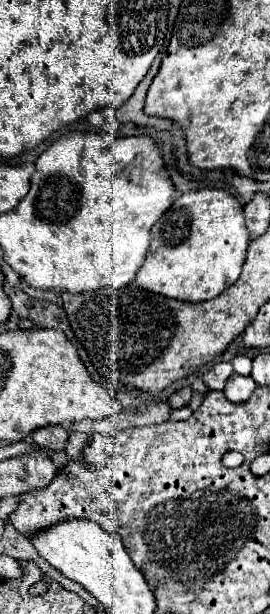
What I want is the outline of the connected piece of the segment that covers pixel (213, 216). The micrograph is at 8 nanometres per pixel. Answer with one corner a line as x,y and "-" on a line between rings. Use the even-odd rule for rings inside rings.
190,190
174,200
170,210
152,228
152,248
136,272
136,284
168,298
202,302
230,288
246,260
250,236
240,202
226,190

